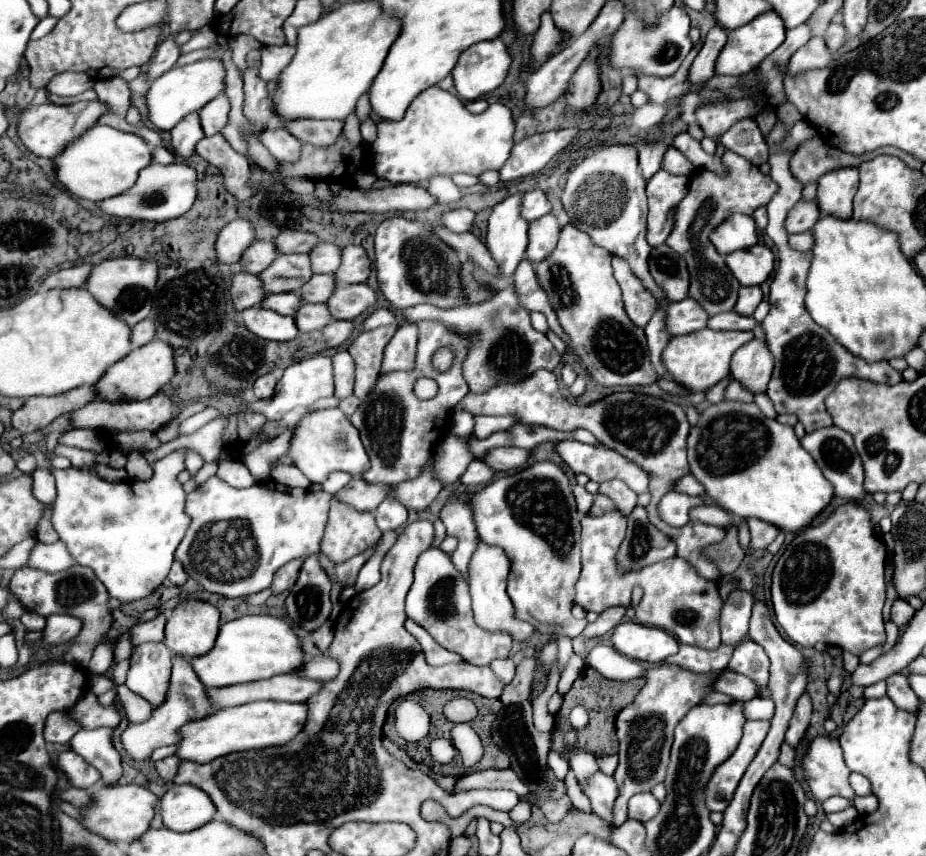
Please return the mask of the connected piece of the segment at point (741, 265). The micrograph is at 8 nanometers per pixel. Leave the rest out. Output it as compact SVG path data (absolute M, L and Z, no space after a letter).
M758 243L750 249L730 253L726 265L740 285L762 285L774 271L774 253L764 243Z

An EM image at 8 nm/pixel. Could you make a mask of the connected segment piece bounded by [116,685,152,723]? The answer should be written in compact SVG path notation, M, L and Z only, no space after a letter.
M116 685L116 689L118 689L118 697L122 701L122 709L124 709L126 717L130 719L130 723L142 723L146 719L146 715L152 713L148 703L142 697L136 697L132 691L128 691L126 685Z

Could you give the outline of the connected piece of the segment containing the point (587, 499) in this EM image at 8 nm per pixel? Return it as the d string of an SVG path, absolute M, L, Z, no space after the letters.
M574 485L574 497L576 497L576 503L578 503L578 511L582 515L588 515L588 509L592 507L592 501L594 501L594 495L590 495L584 487L580 485Z

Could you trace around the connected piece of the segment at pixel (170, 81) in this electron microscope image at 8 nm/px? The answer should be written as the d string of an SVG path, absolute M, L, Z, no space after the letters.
M212 57L210 59L200 59L200 61L196 61L192 65L186 65L186 67L170 69L168 73L160 75L152 83L152 87L146 95L150 121L154 123L154 127L158 131L170 131L186 115L190 115L194 111L200 111L206 103L210 103L216 95L220 95L226 87L224 77L226 77L226 71L224 71L222 61L212 59Z

